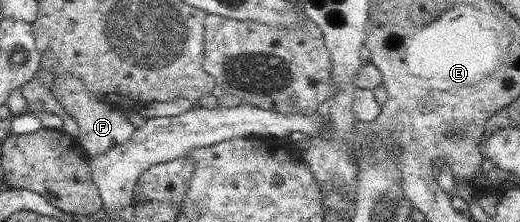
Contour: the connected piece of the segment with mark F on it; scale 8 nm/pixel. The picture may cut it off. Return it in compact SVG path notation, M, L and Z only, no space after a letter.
M43 51L40 67L45 72L51 73L53 84L55 84L52 89L54 98L77 122L81 132L77 141L83 146L87 157L108 152L111 148L123 145L131 139L131 135L135 133L135 127L124 117L123 111L114 109L107 102L102 102L95 95L92 95L83 81L80 81L77 77L72 77L72 73L67 72L59 64L58 58L54 57L53 51Z

